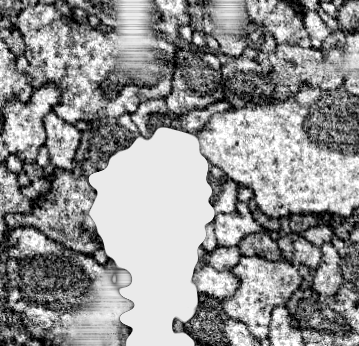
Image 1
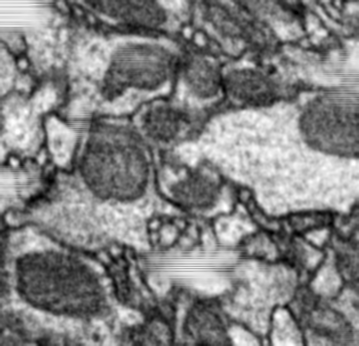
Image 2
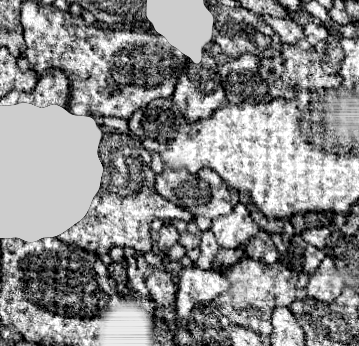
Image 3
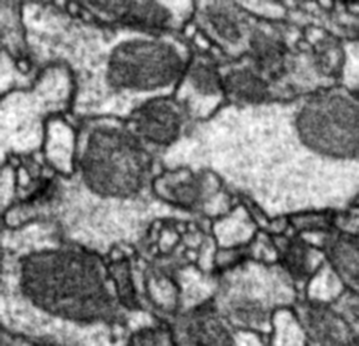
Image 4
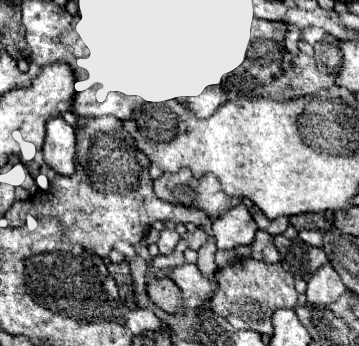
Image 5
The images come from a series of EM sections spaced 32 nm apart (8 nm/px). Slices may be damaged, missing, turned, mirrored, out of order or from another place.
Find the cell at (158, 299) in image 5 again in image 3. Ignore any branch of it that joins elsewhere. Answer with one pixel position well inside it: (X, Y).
(163, 290)

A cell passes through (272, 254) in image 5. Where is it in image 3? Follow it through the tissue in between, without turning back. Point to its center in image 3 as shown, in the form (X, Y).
(261, 247)

